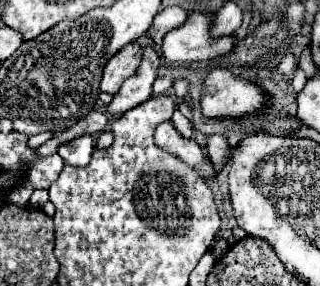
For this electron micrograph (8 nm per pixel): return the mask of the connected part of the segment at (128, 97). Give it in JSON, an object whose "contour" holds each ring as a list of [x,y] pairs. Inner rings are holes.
{"contour":[[[144,46],[140,66],[134,76],[130,76],[118,94],[114,94],[114,100],[108,104],[108,114],[114,118],[122,116],[124,112],[132,110],[134,106],[146,102],[152,96],[152,84],[156,80],[156,70],[160,68],[160,56],[156,54],[154,46]]]}

